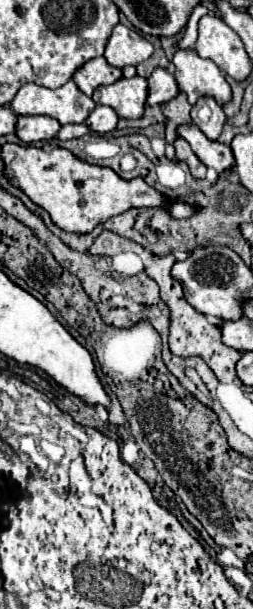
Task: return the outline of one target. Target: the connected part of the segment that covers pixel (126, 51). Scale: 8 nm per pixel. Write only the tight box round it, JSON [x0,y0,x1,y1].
[104,23,154,69]

